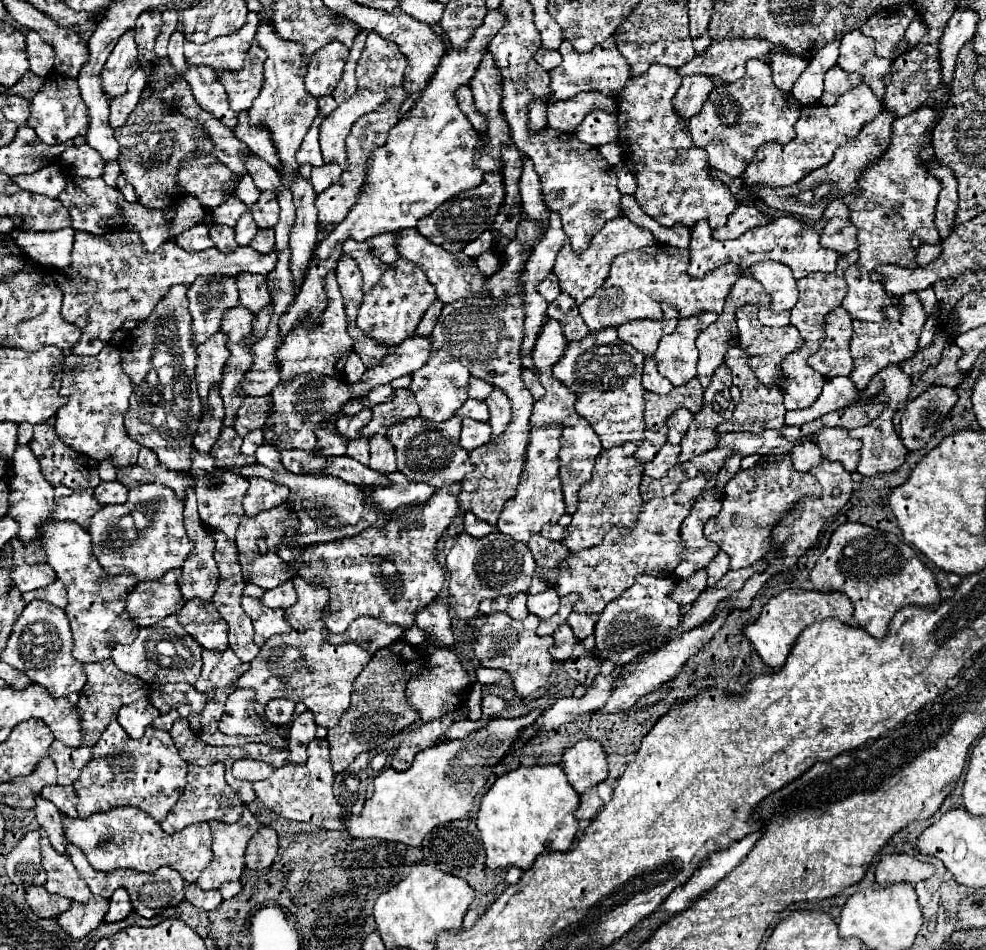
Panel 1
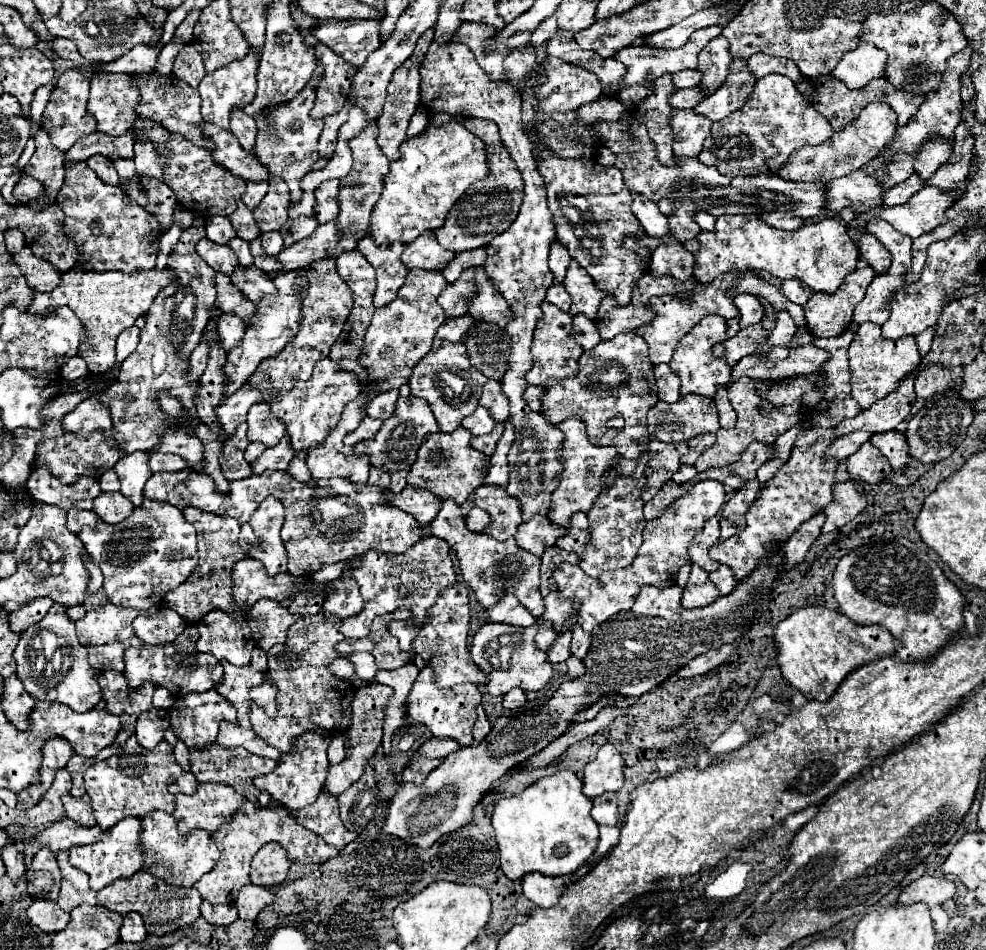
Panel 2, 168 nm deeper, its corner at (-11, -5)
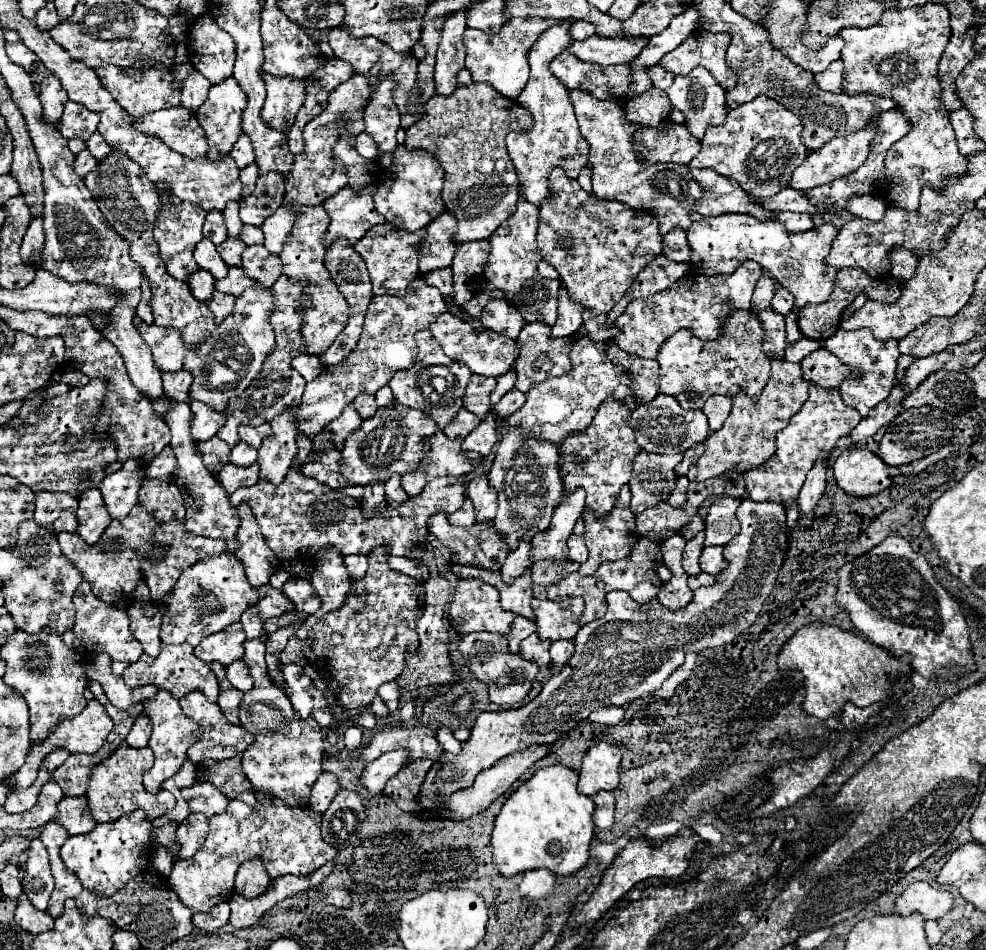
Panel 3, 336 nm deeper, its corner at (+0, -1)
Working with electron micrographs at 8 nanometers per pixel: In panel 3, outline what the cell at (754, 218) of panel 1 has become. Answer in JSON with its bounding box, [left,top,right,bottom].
[777,211,815,231]

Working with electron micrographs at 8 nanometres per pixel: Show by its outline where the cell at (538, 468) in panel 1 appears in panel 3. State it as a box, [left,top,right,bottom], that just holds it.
[501,543,531,585]

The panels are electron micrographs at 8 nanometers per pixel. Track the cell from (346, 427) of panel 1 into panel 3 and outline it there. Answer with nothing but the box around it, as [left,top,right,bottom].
[325,405,363,445]

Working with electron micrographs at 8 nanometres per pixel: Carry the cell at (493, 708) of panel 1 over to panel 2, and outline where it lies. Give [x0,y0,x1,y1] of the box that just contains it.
[502,689,526,709]

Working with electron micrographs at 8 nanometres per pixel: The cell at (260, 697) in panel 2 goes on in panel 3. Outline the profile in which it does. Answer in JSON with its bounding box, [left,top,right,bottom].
[239,637,323,807]

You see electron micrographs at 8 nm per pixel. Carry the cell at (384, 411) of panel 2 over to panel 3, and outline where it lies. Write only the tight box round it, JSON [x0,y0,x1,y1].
[355,395,377,419]

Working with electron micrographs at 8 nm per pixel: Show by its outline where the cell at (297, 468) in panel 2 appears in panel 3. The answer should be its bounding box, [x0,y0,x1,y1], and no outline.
[293,435,313,469]

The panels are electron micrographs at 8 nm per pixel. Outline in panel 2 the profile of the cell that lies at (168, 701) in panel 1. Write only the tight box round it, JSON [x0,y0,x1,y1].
[170,689,236,747]

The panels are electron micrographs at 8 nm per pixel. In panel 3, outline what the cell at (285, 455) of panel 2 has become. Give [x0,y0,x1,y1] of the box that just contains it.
[217,463,259,495]

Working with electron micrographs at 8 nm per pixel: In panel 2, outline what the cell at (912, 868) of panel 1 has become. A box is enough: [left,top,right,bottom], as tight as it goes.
[898,875,956,905]

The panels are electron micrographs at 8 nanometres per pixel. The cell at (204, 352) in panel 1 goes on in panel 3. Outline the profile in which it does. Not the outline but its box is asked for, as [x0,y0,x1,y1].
[207,289,235,323]

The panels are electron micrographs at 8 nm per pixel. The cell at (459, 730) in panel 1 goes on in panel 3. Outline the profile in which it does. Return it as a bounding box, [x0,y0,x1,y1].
[359,751,407,795]

